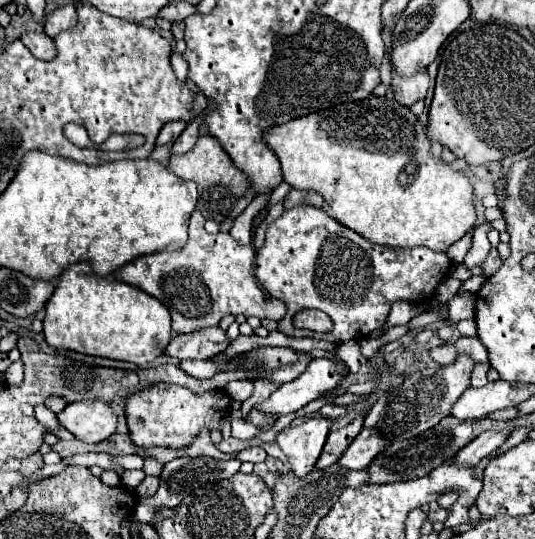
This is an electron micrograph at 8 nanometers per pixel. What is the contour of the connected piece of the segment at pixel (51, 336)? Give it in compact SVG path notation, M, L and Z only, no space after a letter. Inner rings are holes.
M75 263L69 265L69 269L63 271L55 293L45 305L45 317L43 317L43 335L45 341L53 349L65 349L65 351L77 351L83 355L95 355L95 357L107 357L107 359L119 359L129 361L135 365L147 365L155 361L159 355L165 353L169 341L171 341L171 317L169 311L163 307L161 301L151 297L149 293L127 285L123 281L117 281L115 277L99 277L91 271L87 263Z

